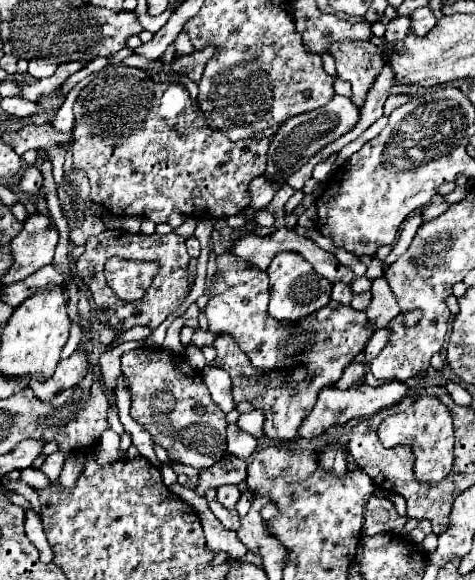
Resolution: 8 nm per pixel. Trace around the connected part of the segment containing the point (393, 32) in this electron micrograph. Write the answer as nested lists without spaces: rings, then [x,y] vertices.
[[[397,16],[386,25],[385,40],[387,42],[397,42],[409,35],[409,18],[407,16]]]

